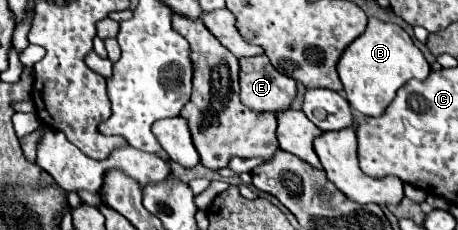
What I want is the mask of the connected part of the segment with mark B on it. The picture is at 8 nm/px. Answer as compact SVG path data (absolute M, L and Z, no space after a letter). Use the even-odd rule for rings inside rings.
M370 18L366 32L344 50L338 62L338 74L344 84L344 94L350 106L364 116L380 116L380 112L384 112L394 100L400 86L404 86L412 78L428 78L430 64L416 48L412 38L398 24Z

